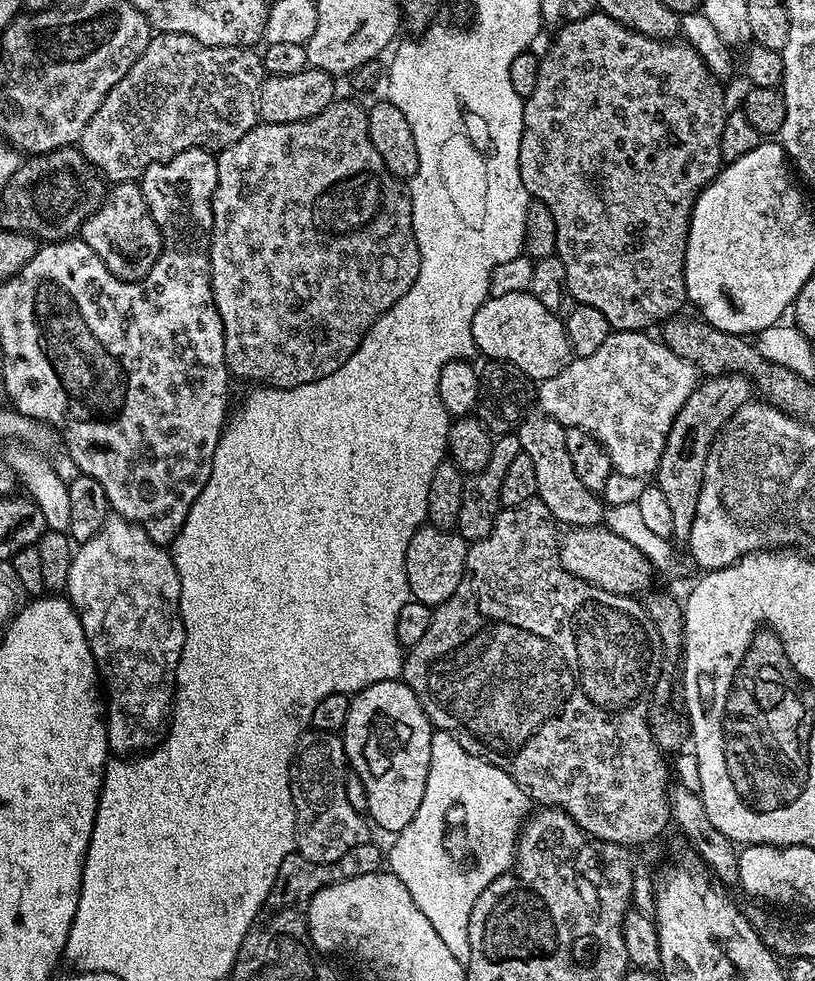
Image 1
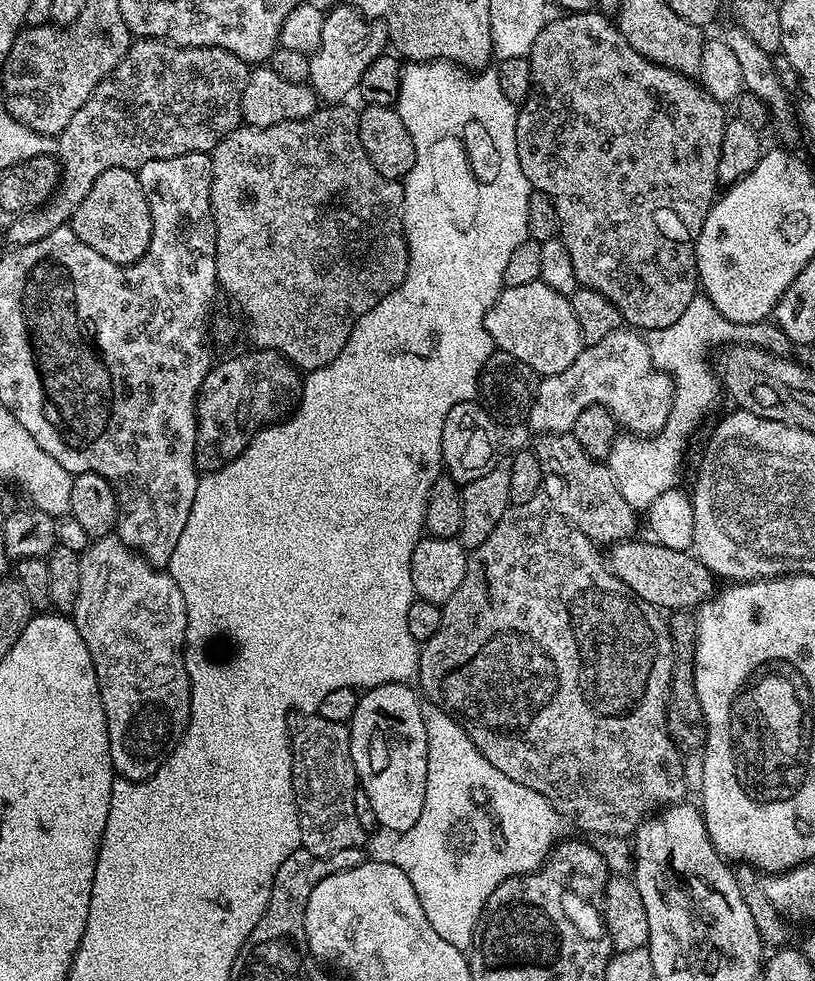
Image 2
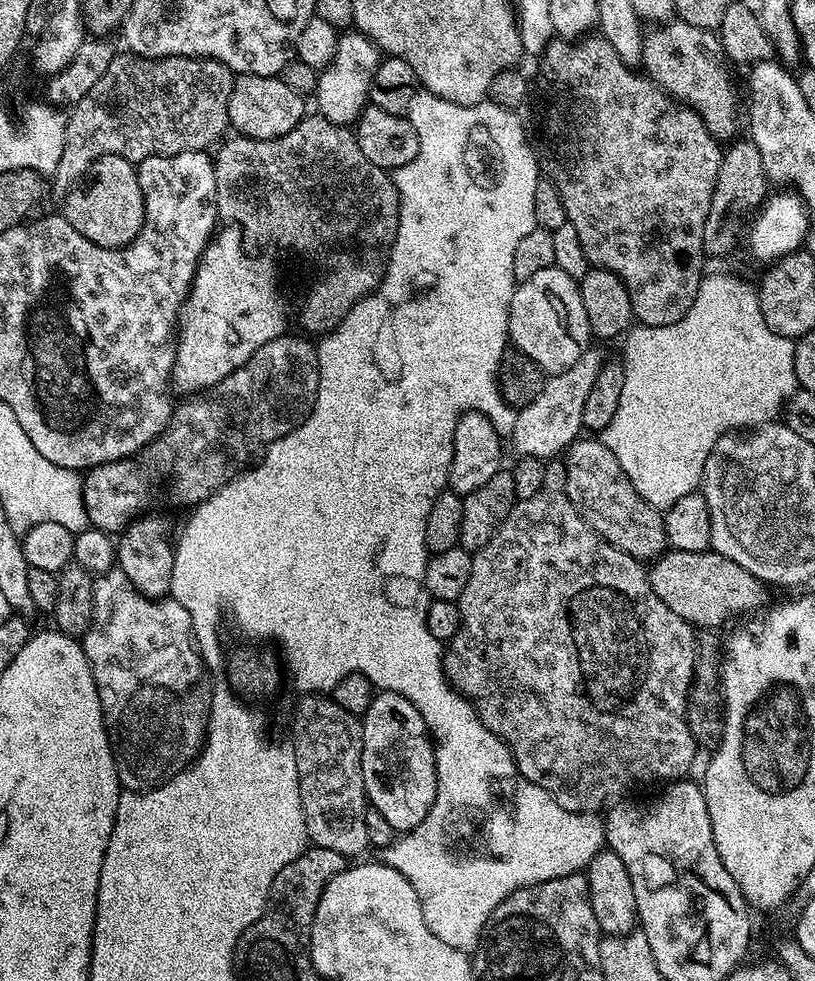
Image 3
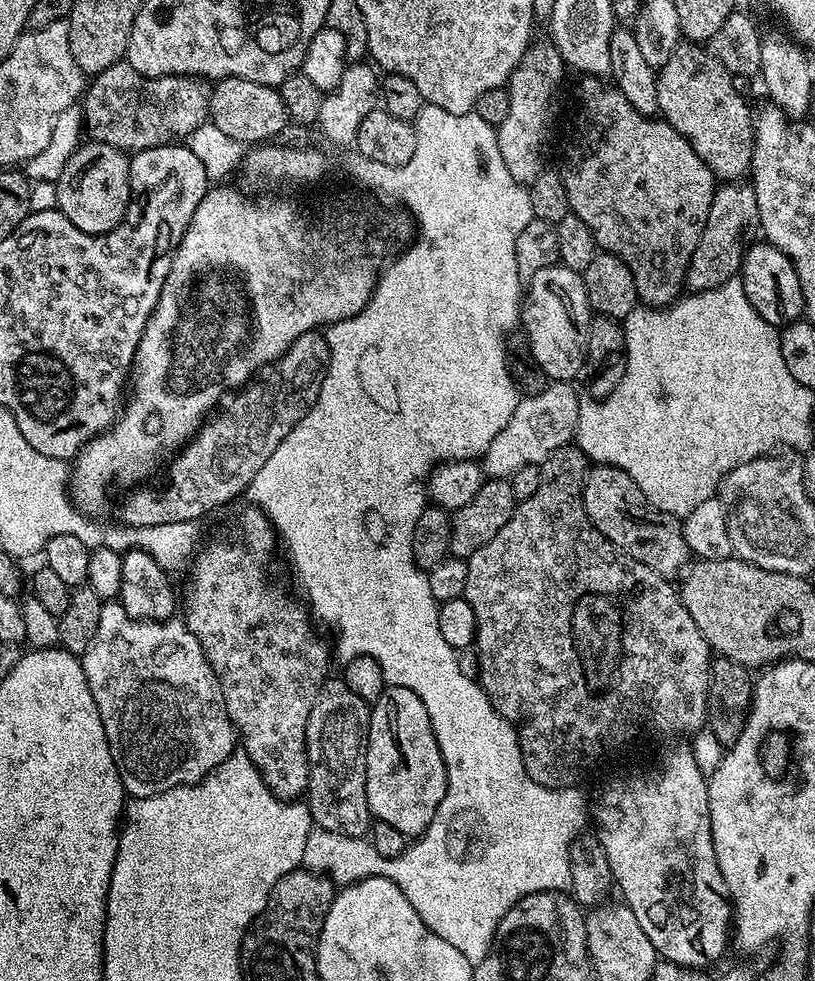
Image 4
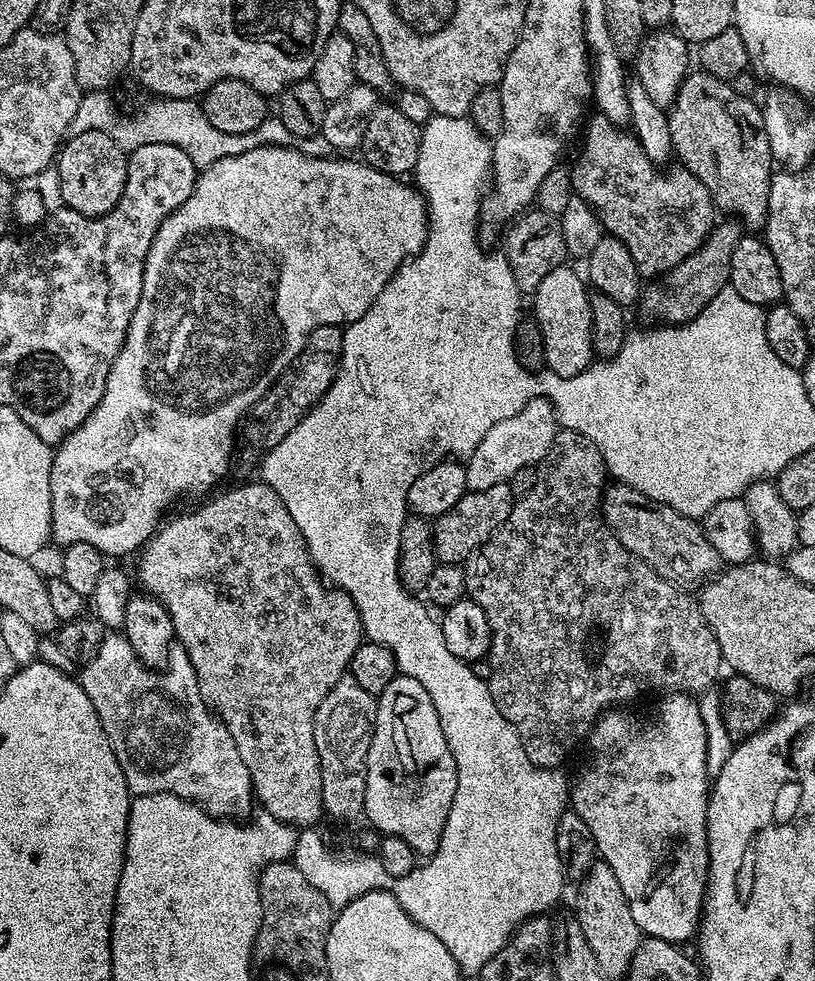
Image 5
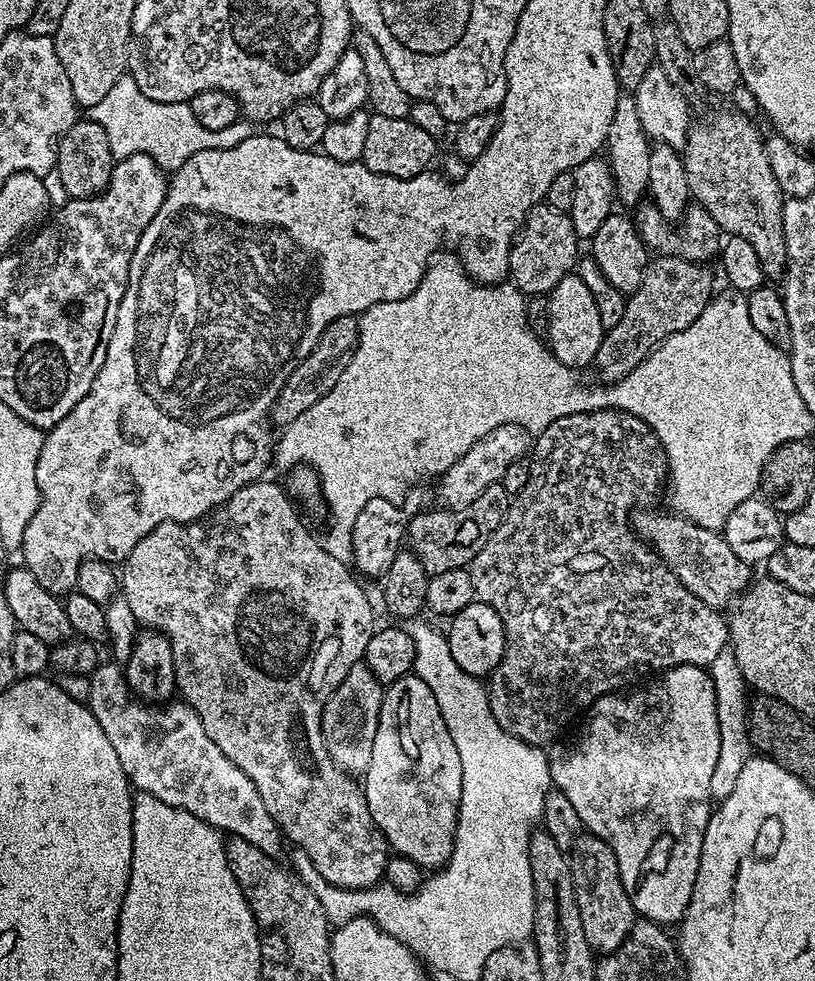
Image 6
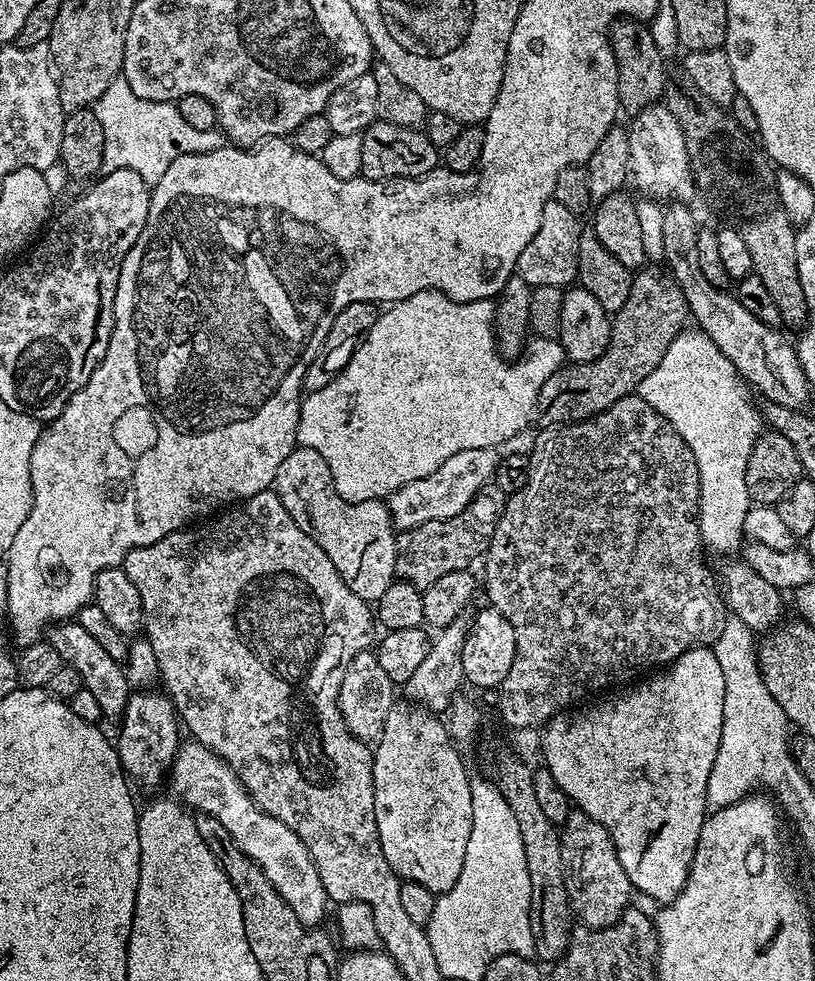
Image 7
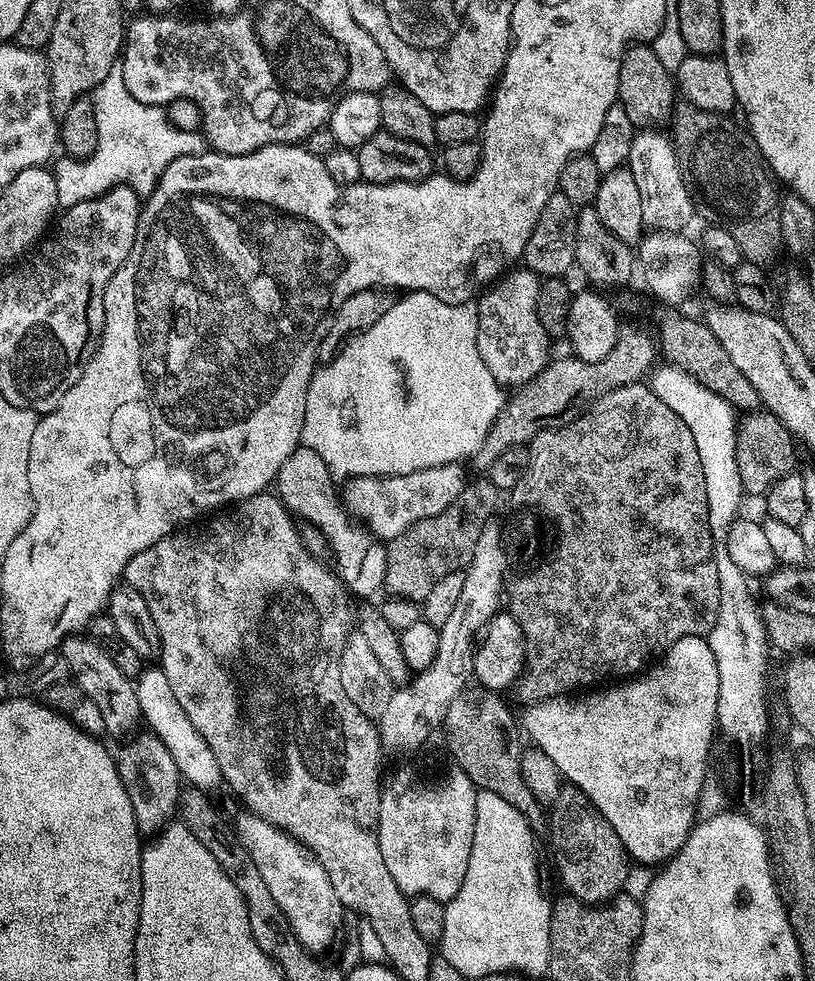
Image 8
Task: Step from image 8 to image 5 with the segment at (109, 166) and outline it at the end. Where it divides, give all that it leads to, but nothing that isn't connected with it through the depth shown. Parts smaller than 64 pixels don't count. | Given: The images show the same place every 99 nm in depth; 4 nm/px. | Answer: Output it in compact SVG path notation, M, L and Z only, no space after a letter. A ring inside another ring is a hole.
M104 90L85 91L80 97L78 114L74 114L74 125L87 126L110 134L126 154L130 154L138 146L169 144L178 146L178 150L186 150L186 154L190 154L190 158L197 166L207 166L222 158L246 154L248 150L254 150L258 146L286 148L294 140L290 130L286 130L286 126L276 114L268 115L262 126L258 126L258 130L250 130L250 134L222 134L222 130L210 126L203 107L192 98L186 100L152 98L145 108L138 109L133 116L120 116L116 120L116 104L108 95L109 93Z

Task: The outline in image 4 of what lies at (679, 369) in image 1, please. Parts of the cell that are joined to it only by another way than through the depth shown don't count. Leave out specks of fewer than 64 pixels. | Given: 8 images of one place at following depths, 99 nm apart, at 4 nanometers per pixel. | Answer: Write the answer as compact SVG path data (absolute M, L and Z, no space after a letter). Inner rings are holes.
M552 382L541 392L525 395L517 403L510 422L502 426L494 442L484 449L482 467L489 477L511 478L514 470L522 470L522 466L541 465L575 437L582 400L576 397L572 387L568 382Z

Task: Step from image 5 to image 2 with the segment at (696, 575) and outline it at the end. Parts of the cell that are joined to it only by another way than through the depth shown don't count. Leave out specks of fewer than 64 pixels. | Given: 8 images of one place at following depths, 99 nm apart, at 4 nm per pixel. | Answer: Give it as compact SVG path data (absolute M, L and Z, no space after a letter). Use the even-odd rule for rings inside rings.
M571 432L544 434L537 440L540 441L534 445L534 451L544 471L542 492L545 497L548 495L548 500L552 503L553 510L556 511L553 513L559 519L571 524L572 527L589 536L593 542L600 546L619 544L621 540L631 540L637 535L637 509L632 508L630 502L626 502L626 498L622 498L616 485L616 479L612 477L607 463L587 456L582 450L582 446L578 446L578 438L574 438Z

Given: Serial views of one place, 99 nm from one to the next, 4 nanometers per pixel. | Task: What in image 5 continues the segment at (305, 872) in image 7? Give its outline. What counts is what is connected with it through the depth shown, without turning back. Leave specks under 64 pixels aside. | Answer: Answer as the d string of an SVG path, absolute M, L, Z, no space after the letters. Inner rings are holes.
M108 634L102 646L98 646L98 654L94 654L94 658L79 669L78 679L86 690L86 698L94 702L102 730L106 730L106 738L110 738L114 758L118 758L118 766L122 766L129 793L136 796L159 792L174 794L197 804L212 816L233 822L253 815L254 793L250 770L246 770L246 762L242 762L242 754L238 754L238 746L234 746L230 730L226 730L219 716L202 698L196 671L183 647L173 647L166 667L157 670L144 666L123 634Z

